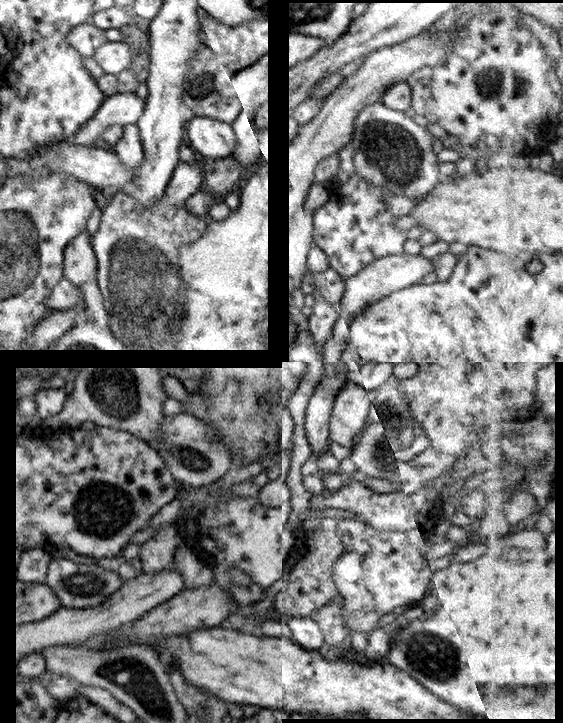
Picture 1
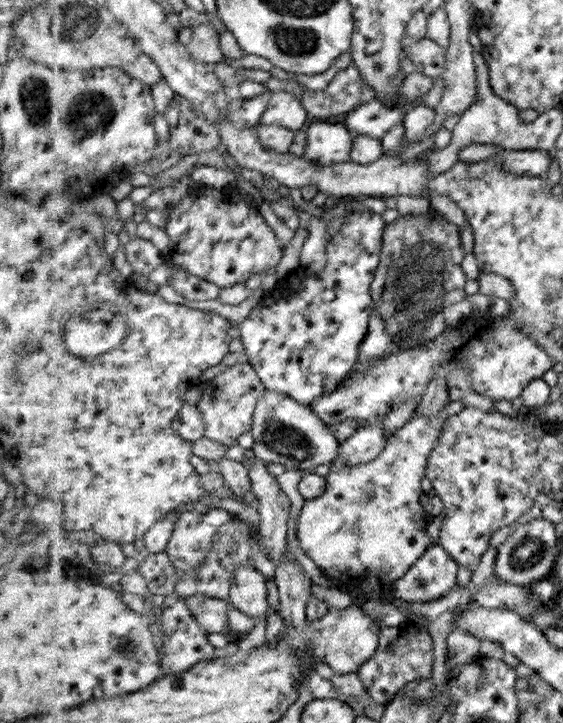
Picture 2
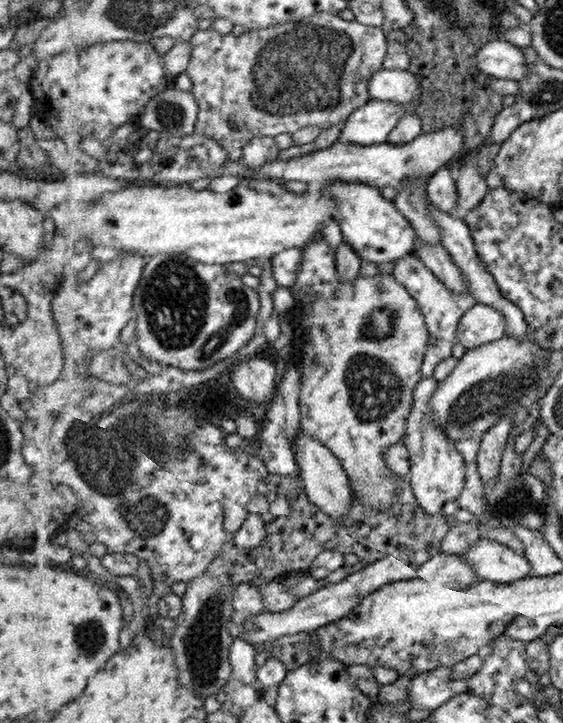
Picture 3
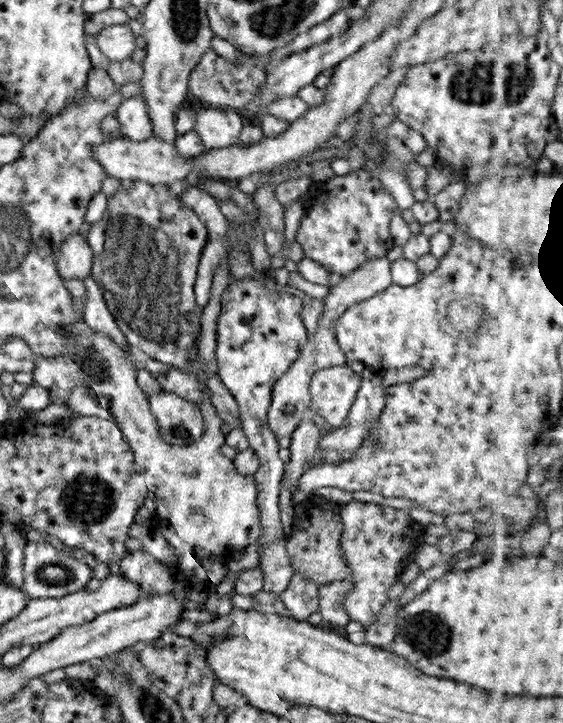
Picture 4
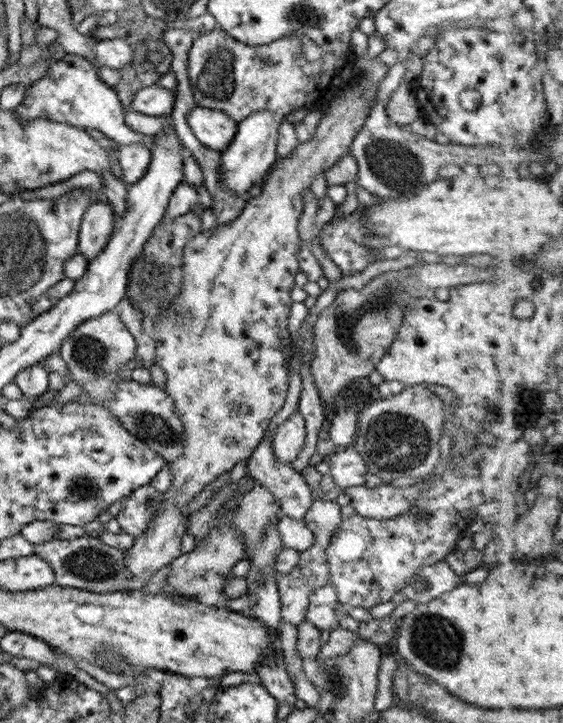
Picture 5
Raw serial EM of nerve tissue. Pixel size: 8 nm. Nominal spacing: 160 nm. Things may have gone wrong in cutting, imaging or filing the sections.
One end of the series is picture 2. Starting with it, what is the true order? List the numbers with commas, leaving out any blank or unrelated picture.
2, 4, 1, 5, 3

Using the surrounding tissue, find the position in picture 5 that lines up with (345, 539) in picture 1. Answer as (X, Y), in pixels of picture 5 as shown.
(347, 528)

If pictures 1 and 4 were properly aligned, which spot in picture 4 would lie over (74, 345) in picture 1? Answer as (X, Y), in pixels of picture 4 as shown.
(74, 329)

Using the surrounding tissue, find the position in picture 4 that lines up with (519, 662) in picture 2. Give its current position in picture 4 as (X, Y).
(51, 675)

